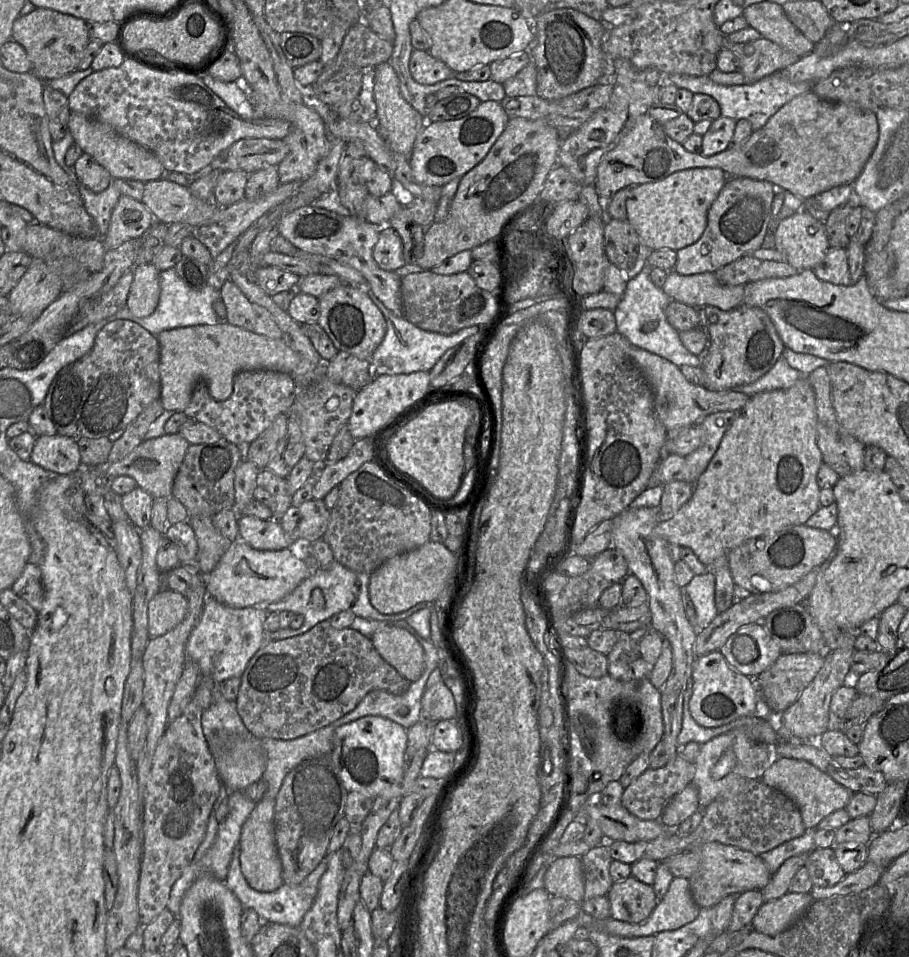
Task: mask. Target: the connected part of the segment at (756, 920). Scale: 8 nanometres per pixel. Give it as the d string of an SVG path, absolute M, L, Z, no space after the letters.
M787 892L778 899L764 902L751 922L751 928L759 933L775 936L794 924L813 900L809 893Z

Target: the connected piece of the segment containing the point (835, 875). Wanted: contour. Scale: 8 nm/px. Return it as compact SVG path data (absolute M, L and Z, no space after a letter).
M815 848L804 865L813 885L831 887L843 879L845 873L836 860L833 848Z

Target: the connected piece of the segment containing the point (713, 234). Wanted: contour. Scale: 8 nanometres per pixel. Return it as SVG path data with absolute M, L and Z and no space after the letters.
M728 177L708 210L705 231L697 242L676 251L677 262L672 271L681 275L715 272L761 248L765 235L772 225L771 203L775 188L768 181L747 177Z

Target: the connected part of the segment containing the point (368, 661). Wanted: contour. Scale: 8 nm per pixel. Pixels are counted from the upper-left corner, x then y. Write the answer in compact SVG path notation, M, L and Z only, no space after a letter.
M329 620L319 622L301 635L271 640L250 659L240 679L235 704L245 727L256 738L282 740L295 739L330 725L351 712L372 690L402 695L410 685L381 657L369 638L351 627L336 629Z

